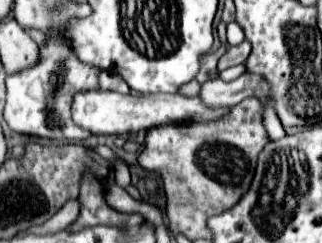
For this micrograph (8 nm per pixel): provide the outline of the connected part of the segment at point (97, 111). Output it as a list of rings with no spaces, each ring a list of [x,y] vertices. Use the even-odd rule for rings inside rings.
[[[84,91],[76,93],[72,101],[72,121],[74,125],[88,129],[94,135],[126,135],[138,133],[164,123],[184,123],[184,121],[210,121],[222,117],[228,109],[208,109],[198,97],[184,95],[122,95],[112,91]]]

